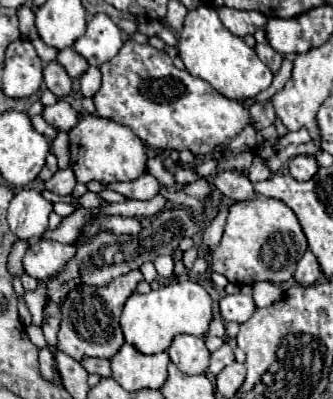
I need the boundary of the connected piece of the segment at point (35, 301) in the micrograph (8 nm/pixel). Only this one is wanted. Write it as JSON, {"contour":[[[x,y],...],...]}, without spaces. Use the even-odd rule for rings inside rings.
{"contour":[[[45,282],[39,284],[37,290],[25,292],[25,304],[29,306],[33,314],[33,324],[41,326],[43,324],[43,308],[45,308]]]}

